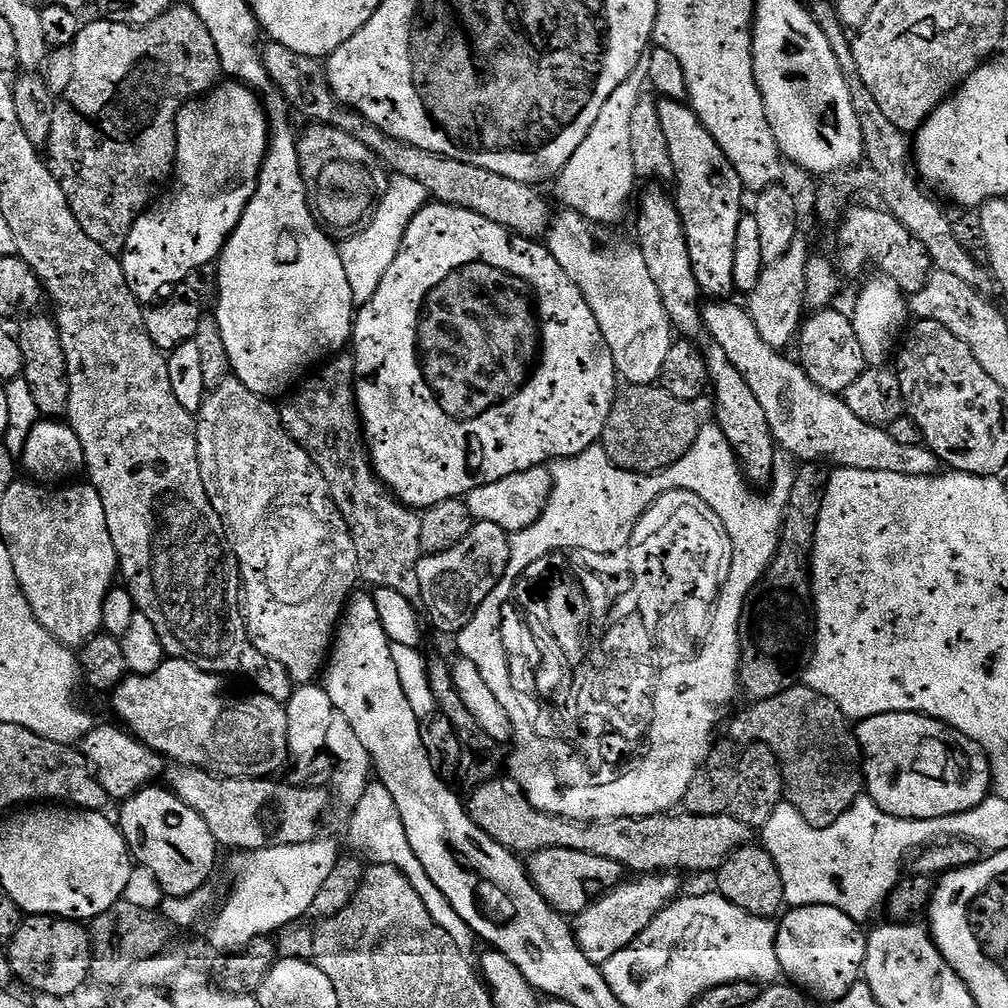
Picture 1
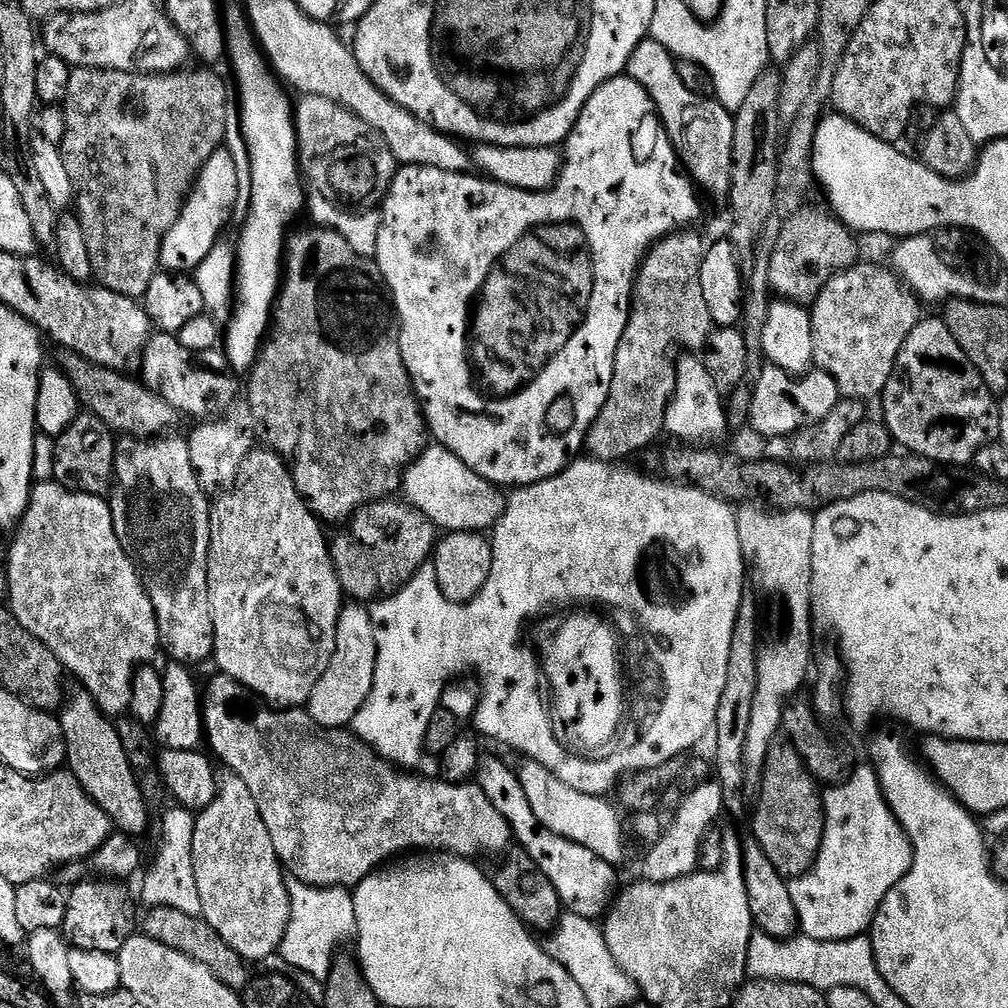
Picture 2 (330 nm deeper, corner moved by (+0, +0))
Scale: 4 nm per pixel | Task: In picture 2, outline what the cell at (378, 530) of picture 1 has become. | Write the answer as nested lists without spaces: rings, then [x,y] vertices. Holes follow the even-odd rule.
[[[308,226],[305,232],[295,232],[293,231],[286,240],[286,271],[282,276],[282,287],[280,295],[276,298],[268,335],[256,358],[256,365],[247,377],[248,384],[246,380],[246,403],[252,411],[259,439],[271,451],[280,453],[280,457],[292,472],[298,494],[304,499],[306,506],[315,514],[317,520],[325,525],[336,524],[339,520],[351,521],[359,508],[366,508],[370,504],[375,504],[377,500],[395,497],[401,491],[408,465],[429,447],[430,433],[424,410],[420,407],[420,400],[412,388],[412,379],[402,358],[400,321],[375,259],[358,254],[358,250],[354,250],[354,246],[350,246],[346,238],[342,238],[342,234],[329,228]]]

